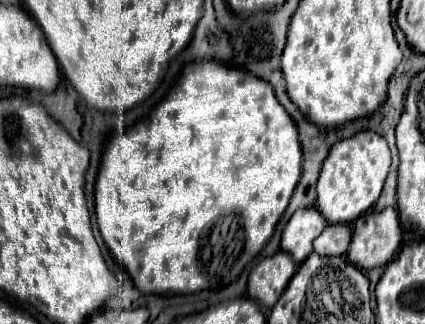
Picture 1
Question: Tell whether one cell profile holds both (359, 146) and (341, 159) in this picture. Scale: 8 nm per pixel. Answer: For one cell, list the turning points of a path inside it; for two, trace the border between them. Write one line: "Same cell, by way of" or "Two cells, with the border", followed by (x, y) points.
Same cell, by way of (342, 147)

